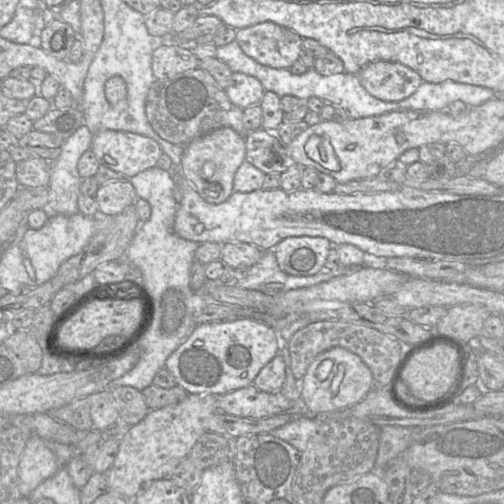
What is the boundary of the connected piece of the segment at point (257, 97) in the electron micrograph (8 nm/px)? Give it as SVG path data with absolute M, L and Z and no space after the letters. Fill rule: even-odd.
M233 72L224 91L229 100L242 109L259 104L265 93L257 78L241 72Z

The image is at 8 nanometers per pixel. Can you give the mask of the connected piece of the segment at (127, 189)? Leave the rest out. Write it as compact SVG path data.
M113 180L100 185L94 198L99 214L106 216L121 213L138 199L134 187L128 180Z

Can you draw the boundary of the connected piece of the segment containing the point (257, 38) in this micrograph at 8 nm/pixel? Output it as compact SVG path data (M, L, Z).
M266 21L237 30L235 40L246 55L273 68L289 68L299 59L302 36Z

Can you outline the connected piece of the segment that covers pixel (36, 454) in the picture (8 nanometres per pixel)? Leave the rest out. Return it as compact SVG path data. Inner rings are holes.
M35 434L28 439L18 465L19 490L28 497L43 481L60 469L49 443Z

